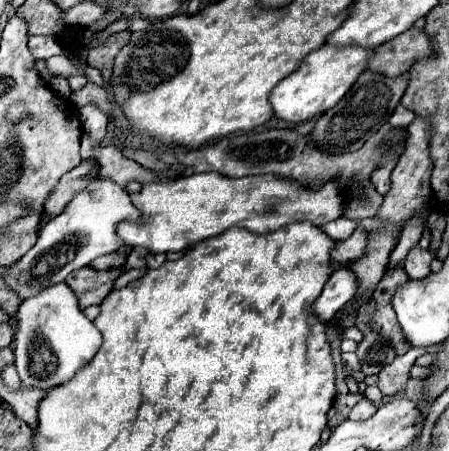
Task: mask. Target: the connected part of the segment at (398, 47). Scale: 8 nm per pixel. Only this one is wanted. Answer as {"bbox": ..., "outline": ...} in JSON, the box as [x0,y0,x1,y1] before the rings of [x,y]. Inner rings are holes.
{"bbox":[369,28,433,76],"outline":[[[409,28],[393,40],[381,44],[369,62],[369,70],[385,76],[399,76],[409,72],[417,60],[433,54],[433,38],[423,28]]]}

